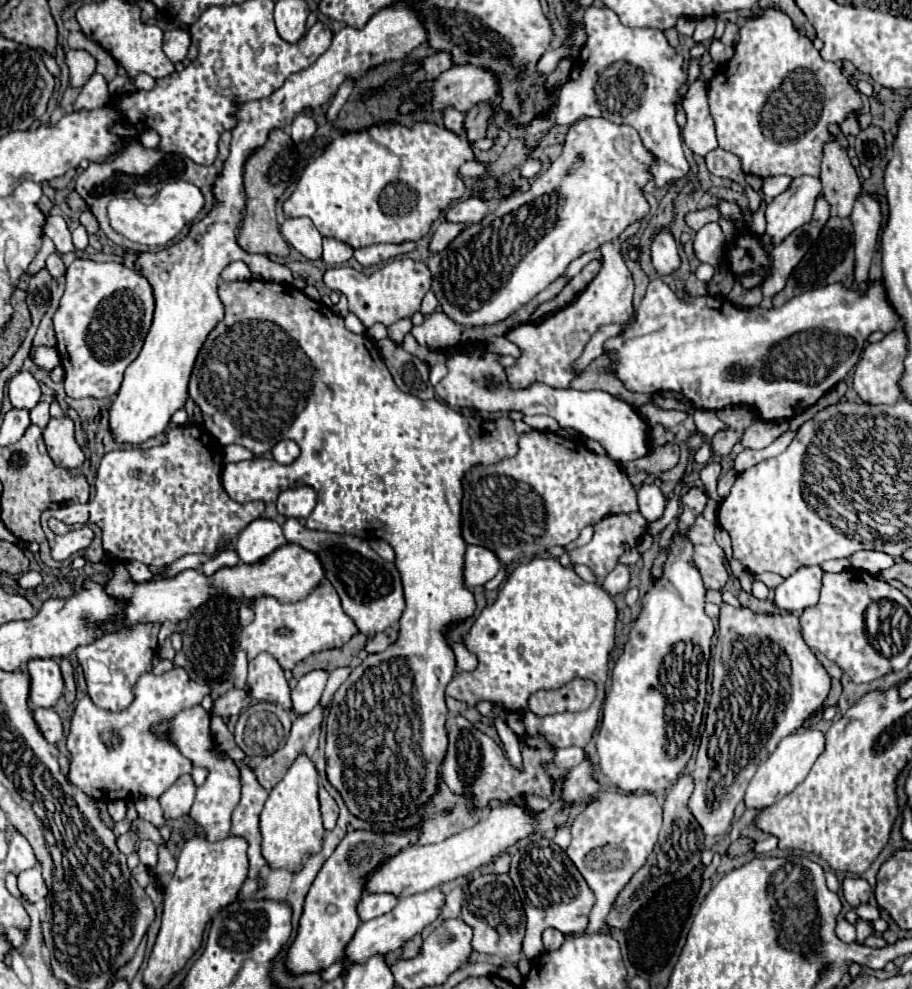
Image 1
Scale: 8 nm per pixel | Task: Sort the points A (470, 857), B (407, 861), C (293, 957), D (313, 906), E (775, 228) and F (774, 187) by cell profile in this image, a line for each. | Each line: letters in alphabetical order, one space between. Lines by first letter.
A B
C D
E
F

